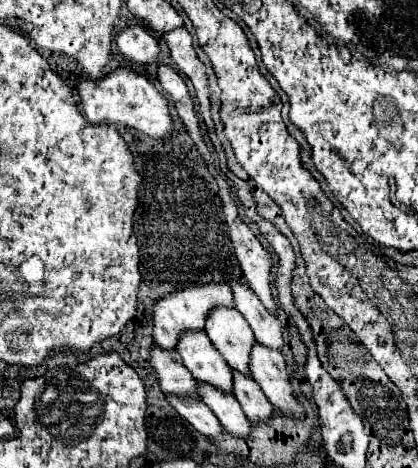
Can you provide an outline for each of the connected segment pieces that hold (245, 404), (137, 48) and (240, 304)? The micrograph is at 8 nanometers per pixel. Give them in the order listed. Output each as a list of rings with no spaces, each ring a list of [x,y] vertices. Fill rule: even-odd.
[[[233,370],[233,394],[249,420],[267,420],[267,416],[271,416],[273,406],[259,388],[259,384],[255,384],[255,380],[235,370]]]
[[[135,24],[119,30],[115,34],[115,42],[127,58],[141,64],[157,64],[159,44],[143,26]]]
[[[227,278],[227,284],[233,292],[233,306],[243,314],[243,318],[249,322],[255,338],[261,344],[267,344],[269,348],[283,348],[283,332],[281,332],[281,322],[275,318],[251,292],[251,288],[243,286],[235,278]]]

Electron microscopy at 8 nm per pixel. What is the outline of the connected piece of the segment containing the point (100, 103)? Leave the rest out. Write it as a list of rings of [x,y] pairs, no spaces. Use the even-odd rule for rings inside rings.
[[[115,68],[99,80],[91,80],[91,78],[81,76],[79,94],[81,94],[85,116],[93,124],[119,122],[119,124],[137,128],[149,136],[155,136],[155,138],[169,138],[171,136],[169,130],[173,130],[173,122],[169,116],[167,100],[161,96],[161,92],[145,76],[141,76],[129,68]]]

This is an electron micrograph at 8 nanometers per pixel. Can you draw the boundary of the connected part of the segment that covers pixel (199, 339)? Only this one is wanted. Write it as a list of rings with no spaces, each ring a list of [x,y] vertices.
[[[187,330],[179,336],[175,350],[181,354],[183,364],[193,378],[207,382],[219,390],[231,392],[231,368],[215,350],[203,330]]]

